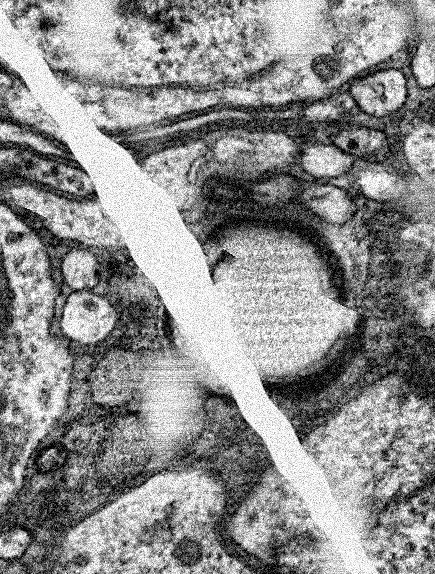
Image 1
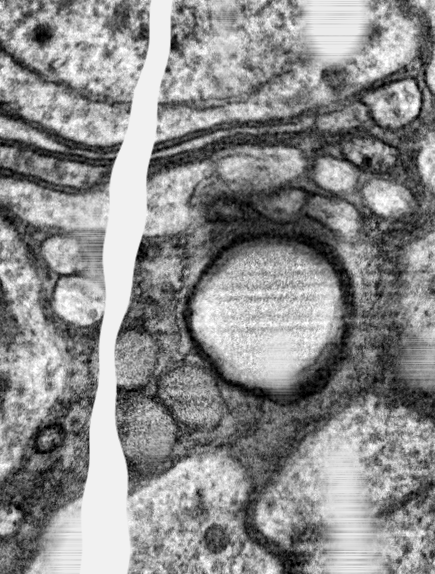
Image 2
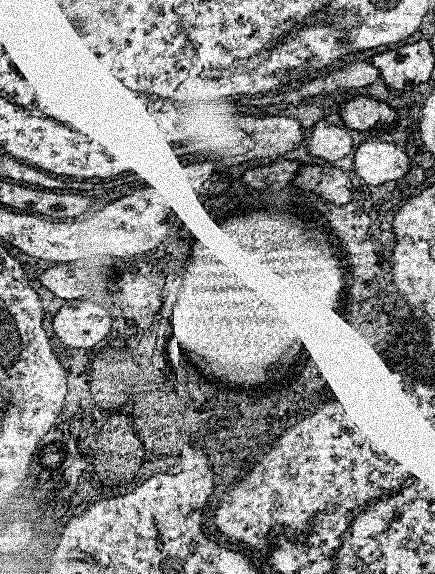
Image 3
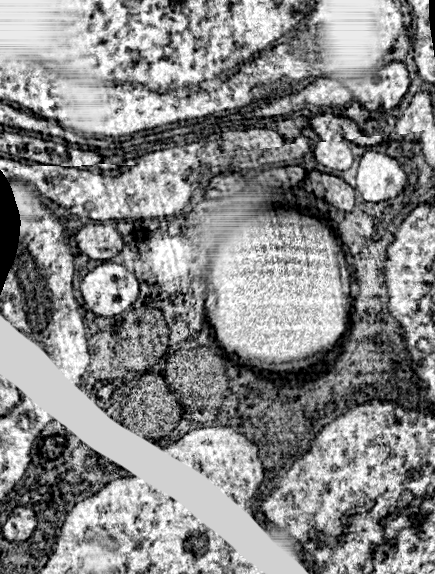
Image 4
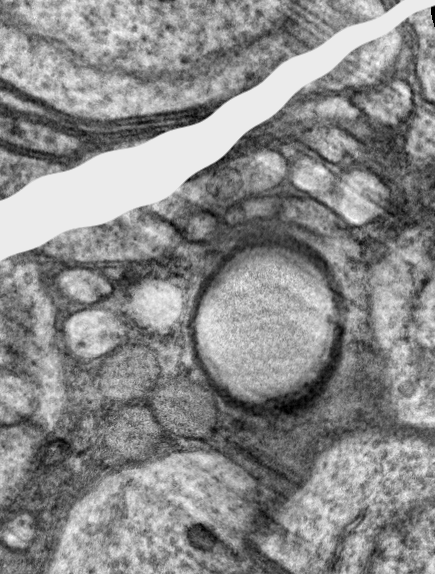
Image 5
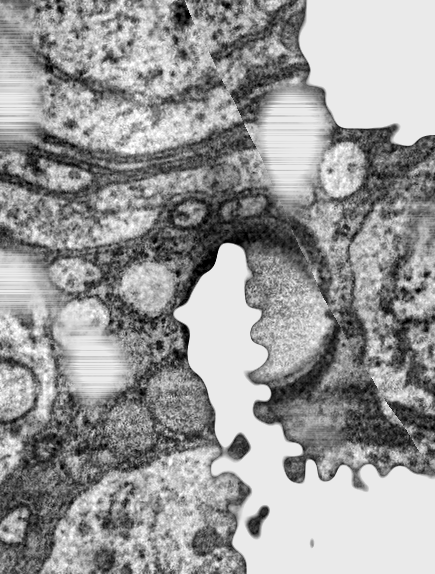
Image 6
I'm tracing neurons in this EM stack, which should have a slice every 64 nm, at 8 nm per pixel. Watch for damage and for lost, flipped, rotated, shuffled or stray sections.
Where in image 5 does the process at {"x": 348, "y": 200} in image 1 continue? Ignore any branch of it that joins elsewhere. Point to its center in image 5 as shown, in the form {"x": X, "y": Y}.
{"x": 310, "y": 215}

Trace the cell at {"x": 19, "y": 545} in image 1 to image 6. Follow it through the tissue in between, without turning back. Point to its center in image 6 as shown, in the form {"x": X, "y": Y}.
{"x": 13, "y": 531}

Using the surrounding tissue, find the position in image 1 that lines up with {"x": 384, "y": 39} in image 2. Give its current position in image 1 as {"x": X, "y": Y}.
{"x": 371, "y": 29}

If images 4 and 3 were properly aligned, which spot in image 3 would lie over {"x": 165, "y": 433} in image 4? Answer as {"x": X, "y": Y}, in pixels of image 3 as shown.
{"x": 126, "y": 474}

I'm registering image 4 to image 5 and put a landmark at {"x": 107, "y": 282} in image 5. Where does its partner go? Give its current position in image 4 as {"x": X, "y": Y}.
{"x": 117, "y": 238}

